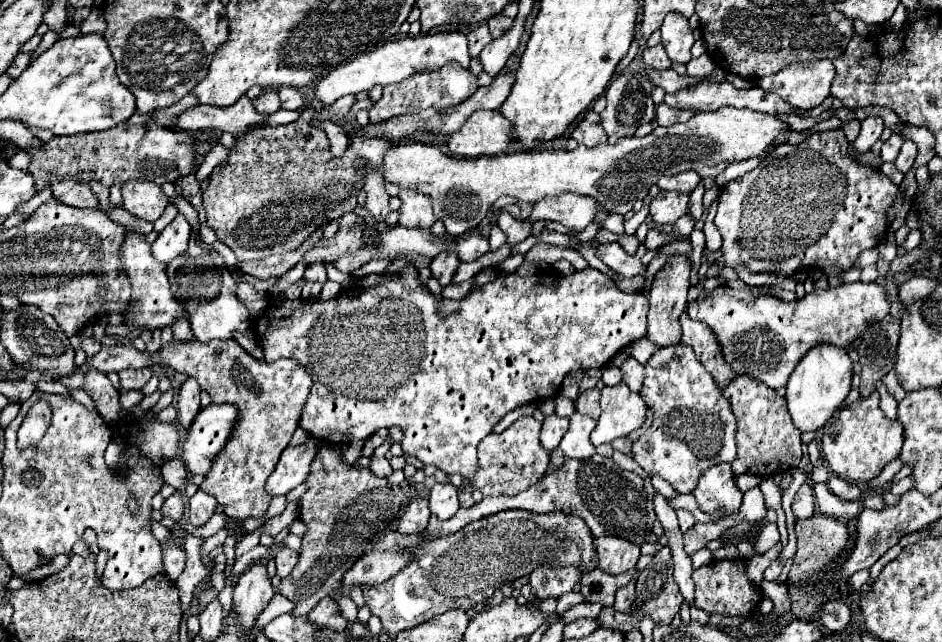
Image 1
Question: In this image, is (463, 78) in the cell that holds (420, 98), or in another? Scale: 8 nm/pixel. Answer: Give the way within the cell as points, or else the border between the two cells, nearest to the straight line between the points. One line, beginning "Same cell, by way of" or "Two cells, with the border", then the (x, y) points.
Same cell, by way of (441, 86)

